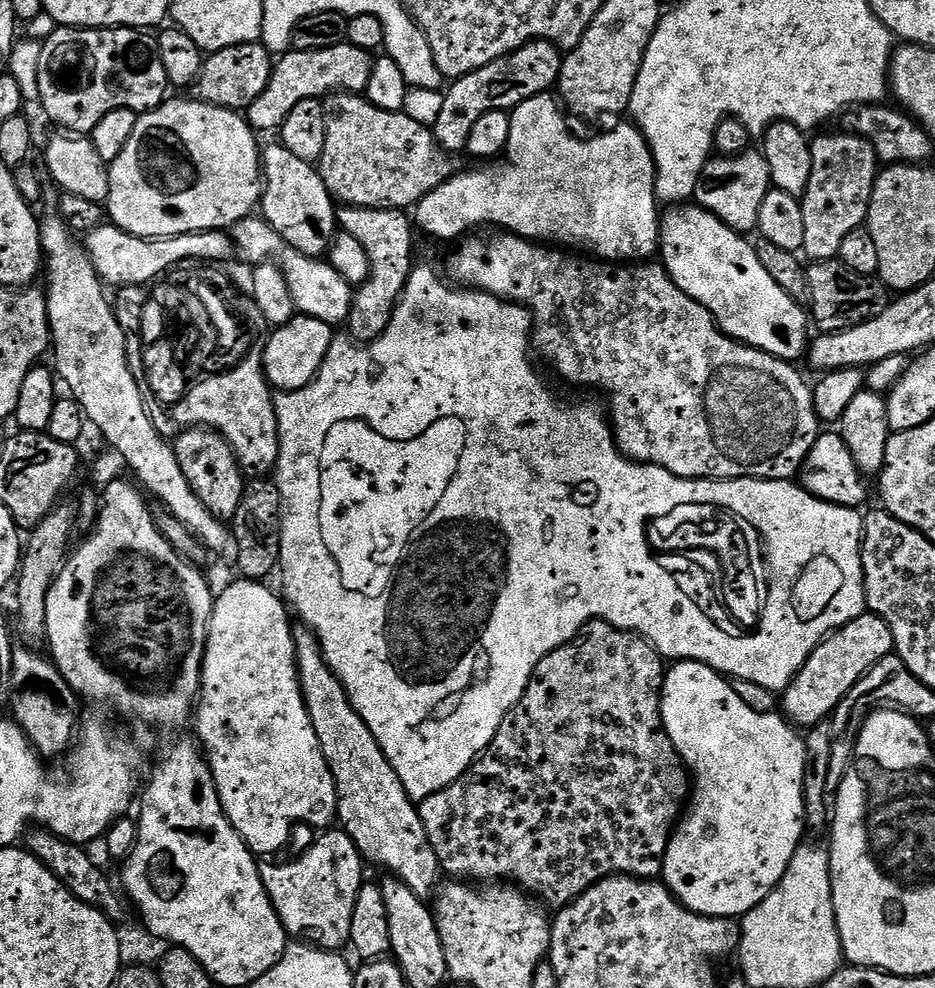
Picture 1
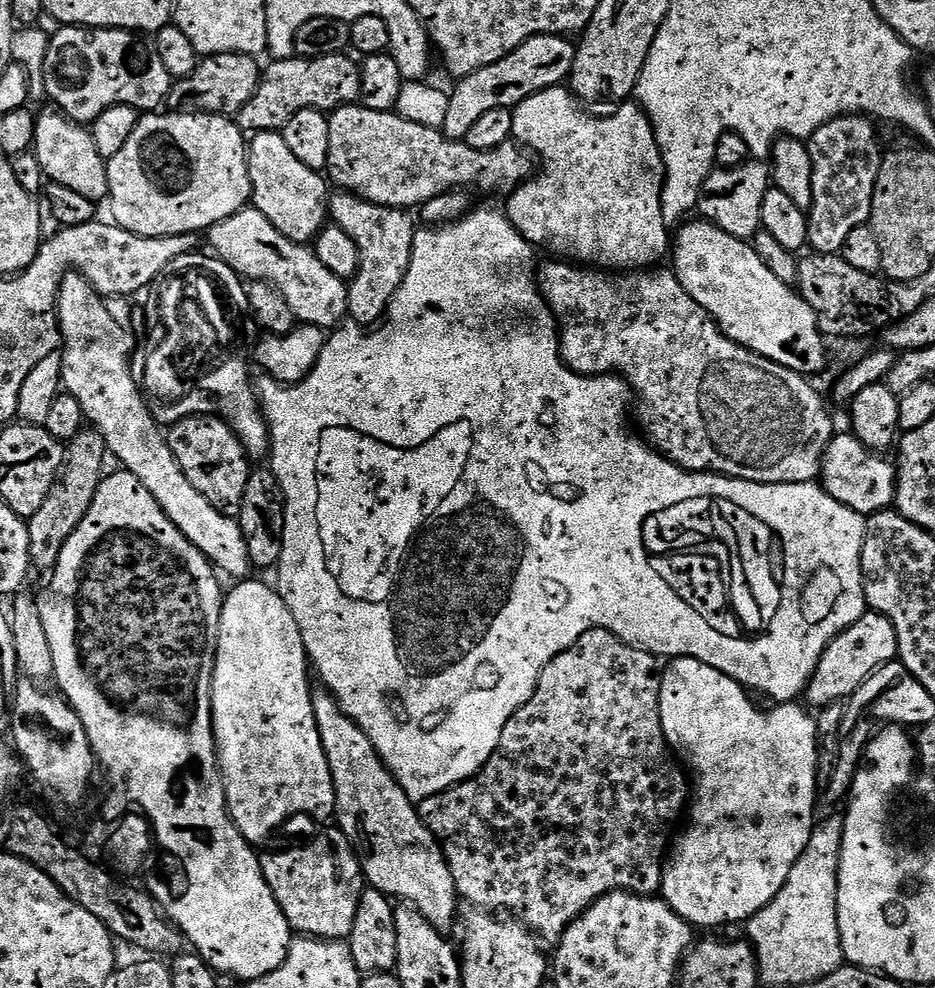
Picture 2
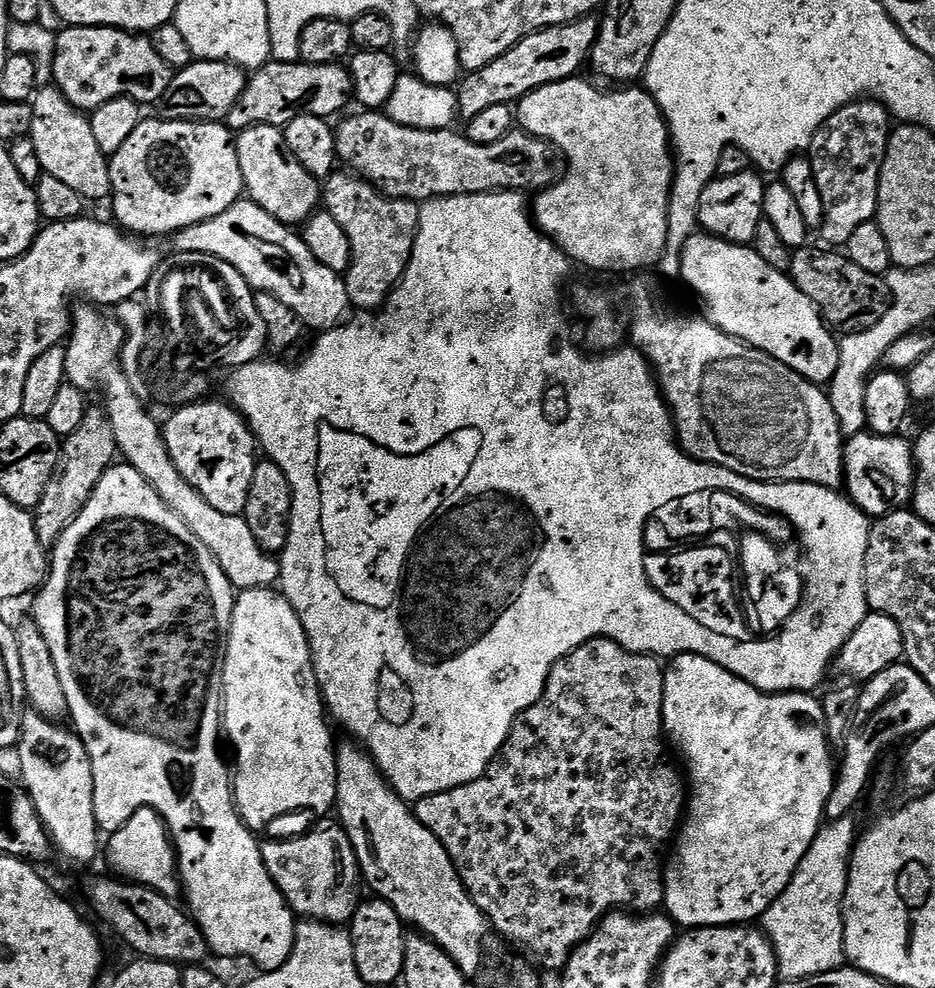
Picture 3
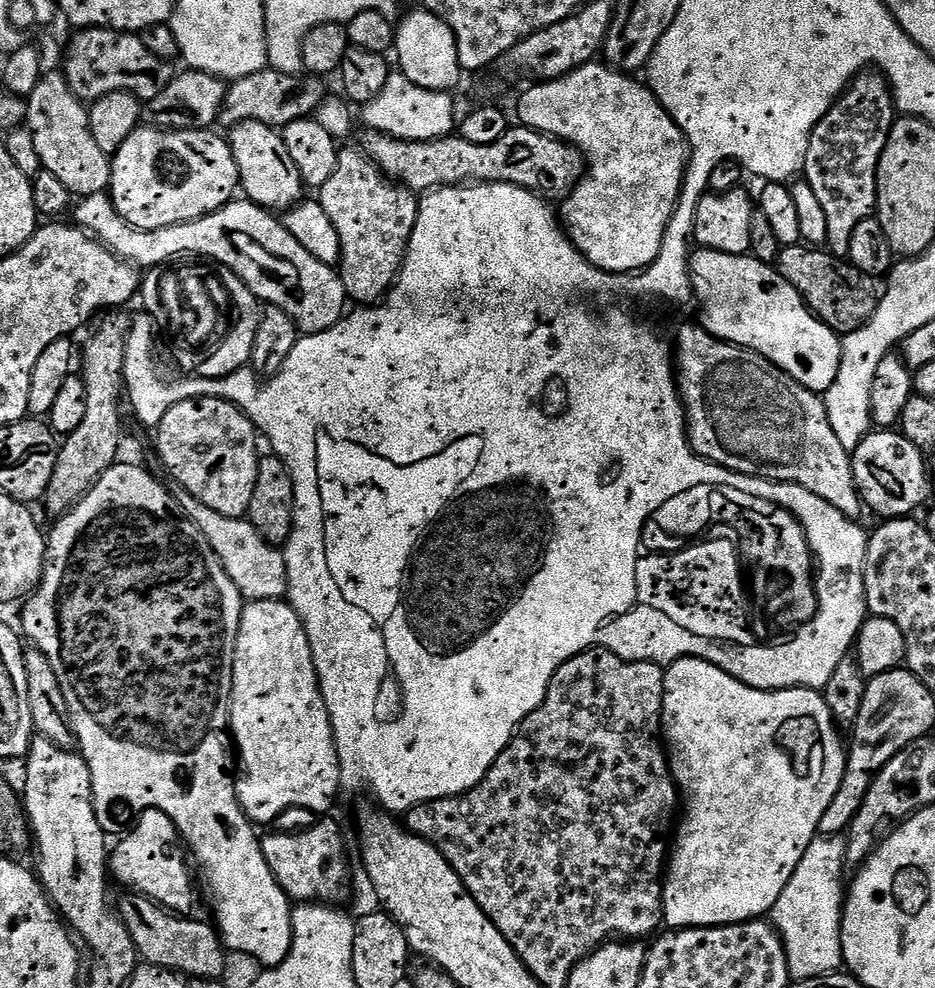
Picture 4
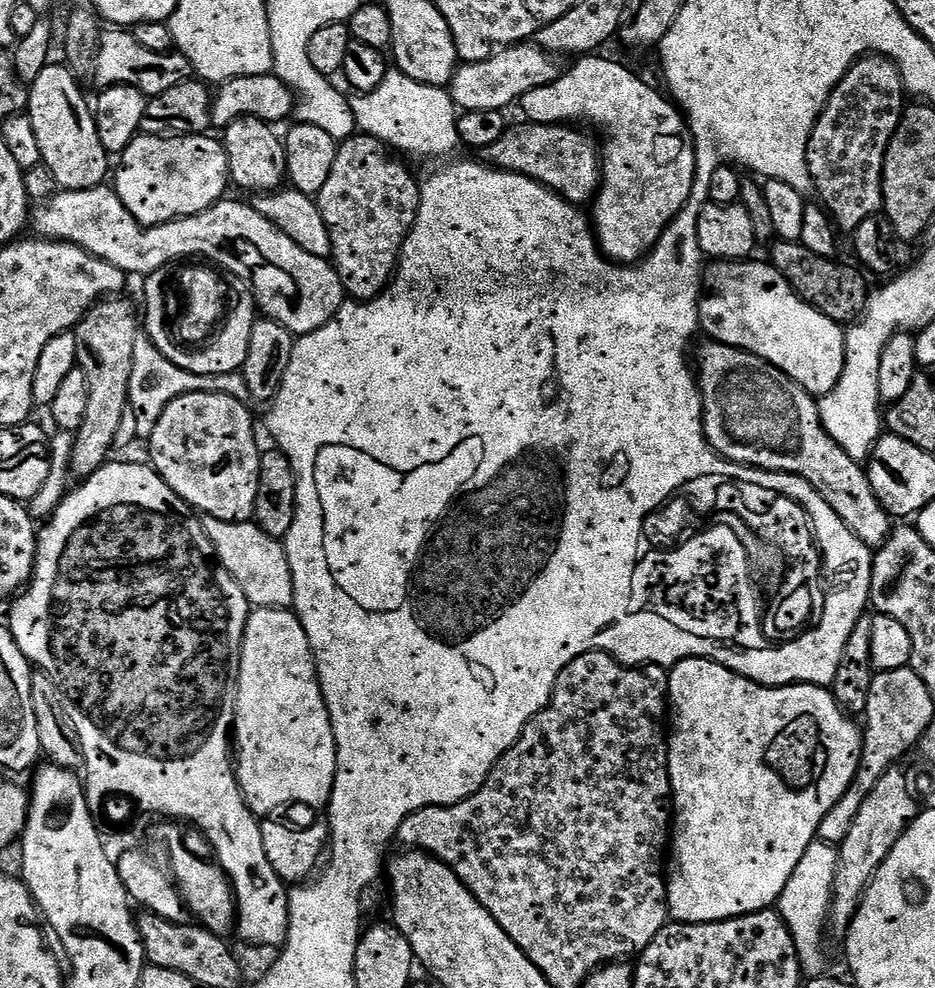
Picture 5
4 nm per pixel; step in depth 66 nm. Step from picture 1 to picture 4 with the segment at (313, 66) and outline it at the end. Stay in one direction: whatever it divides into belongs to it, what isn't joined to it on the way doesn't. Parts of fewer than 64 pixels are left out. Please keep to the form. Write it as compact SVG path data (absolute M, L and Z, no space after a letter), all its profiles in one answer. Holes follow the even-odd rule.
M271 66L263 68L258 74L233 80L228 87L228 94L220 111L219 127L231 130L242 122L253 120L271 128L283 130L290 122L303 120L320 111L321 105L326 100L324 84L323 79L311 74L291 76Z

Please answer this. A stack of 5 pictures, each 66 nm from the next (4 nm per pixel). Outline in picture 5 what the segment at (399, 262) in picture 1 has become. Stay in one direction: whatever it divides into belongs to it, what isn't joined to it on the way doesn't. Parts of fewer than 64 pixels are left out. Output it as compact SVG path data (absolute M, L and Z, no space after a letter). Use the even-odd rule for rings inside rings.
M355 134L339 141L330 178L326 178L326 186L322 186L322 190L314 198L322 210L322 219L330 230L331 263L345 293L356 302L372 300L388 287L400 262L400 250L412 232L420 209L421 185L418 180L416 184L411 170L402 161L395 160L388 153L387 146L380 139L379 135Z

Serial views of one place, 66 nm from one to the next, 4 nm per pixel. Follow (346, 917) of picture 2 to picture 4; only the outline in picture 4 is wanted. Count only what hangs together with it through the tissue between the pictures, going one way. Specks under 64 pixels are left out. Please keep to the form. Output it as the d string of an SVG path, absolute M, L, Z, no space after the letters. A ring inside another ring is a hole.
M320 818L313 828L305 832L296 832L291 836L288 832L276 832L273 836L264 836L260 841L260 849L282 890L292 902L319 902L329 906L343 905L343 900L352 892L352 868L348 865L348 848L344 845L344 836L332 818Z

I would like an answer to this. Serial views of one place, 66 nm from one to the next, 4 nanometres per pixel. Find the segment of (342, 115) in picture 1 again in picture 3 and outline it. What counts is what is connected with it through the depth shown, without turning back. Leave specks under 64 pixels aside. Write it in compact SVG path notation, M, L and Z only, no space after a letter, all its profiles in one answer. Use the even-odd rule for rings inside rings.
M360 110L357 116L349 120L341 119L336 134L336 155L345 169L351 170L360 179L375 184L385 196L396 200L414 200L423 202L435 200L441 196L469 196L483 192L518 192L521 194L539 194L552 187L560 179L566 165L559 152L542 138L532 136L523 130L514 130L498 142L479 144L470 142L463 132L452 128L422 130L411 128L408 123L391 120L380 110Z

